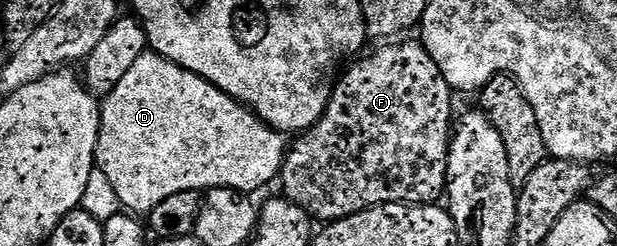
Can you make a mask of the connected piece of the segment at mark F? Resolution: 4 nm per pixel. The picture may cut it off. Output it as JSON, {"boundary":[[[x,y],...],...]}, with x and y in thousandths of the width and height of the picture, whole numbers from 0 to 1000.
{"boundary":[[[679,163],[655,167],[650,183],[639,179],[645,175],[611,179],[608,187],[611,199],[605,215],[592,211],[588,228],[577,240],[585,240],[585,248],[572,244],[569,252],[572,264],[564,285],[559,276],[549,301],[548,325],[540,341],[538,398],[532,407],[532,431],[525,459],[520,463],[517,500],[485,545],[475,569],[480,577],[475,589],[472,577],[465,593],[460,671],[454,687],[451,752],[460,764],[457,785],[465,813],[494,850],[501,882],[514,902],[536,907],[551,898],[556,882],[583,866],[590,850],[605,850],[609,833],[705,833],[721,797],[726,748],[726,598],[733,581],[733,545],[736,537],[736,459],[733,476],[736,370],[723,337],[716,289],[710,289],[710,256],[703,256],[703,240],[697,240],[690,191]]]}

